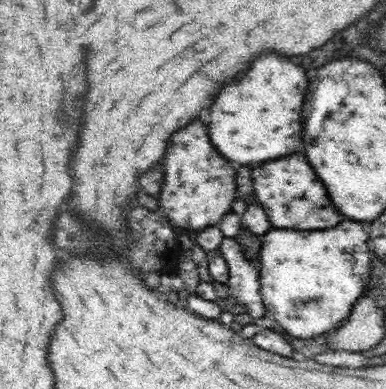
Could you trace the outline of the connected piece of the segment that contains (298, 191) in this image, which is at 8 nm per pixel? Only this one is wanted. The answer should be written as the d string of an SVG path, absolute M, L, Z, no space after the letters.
M287 155L267 161L251 171L255 195L273 227L285 229L331 229L343 221L343 215L331 205L323 181L311 169L305 155Z

